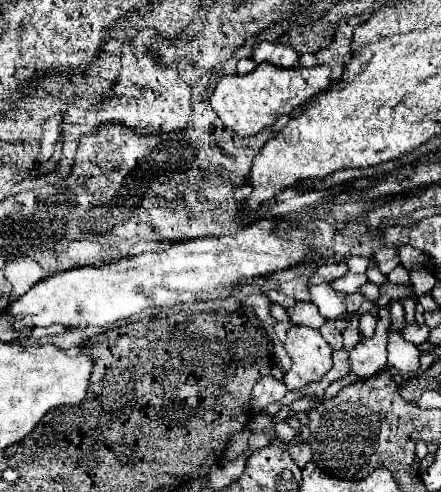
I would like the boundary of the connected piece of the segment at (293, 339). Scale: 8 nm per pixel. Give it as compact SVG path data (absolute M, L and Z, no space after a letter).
M293 326L287 332L285 350L293 360L293 368L283 378L289 390L299 390L309 382L317 382L331 370L333 348L325 342L319 330Z

